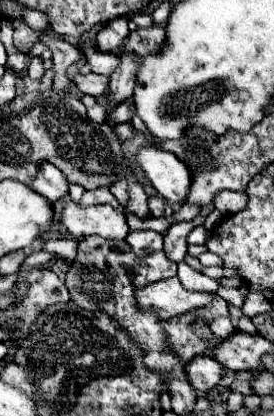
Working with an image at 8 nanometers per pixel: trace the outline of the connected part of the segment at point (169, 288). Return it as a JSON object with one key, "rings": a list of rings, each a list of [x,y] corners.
{"rings":[[[178,277],[148,283],[146,287],[138,289],[134,297],[138,299],[138,309],[154,311],[160,319],[182,315],[190,309],[204,307],[212,301],[212,295],[208,293],[186,291]]]}

